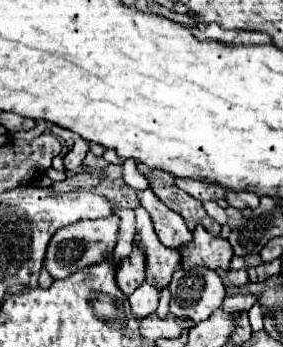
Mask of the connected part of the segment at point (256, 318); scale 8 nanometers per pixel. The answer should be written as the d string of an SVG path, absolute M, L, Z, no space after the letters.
M254 304L250 310L248 310L248 318L250 318L250 326L252 330L260 330L262 328L262 308L260 304Z

